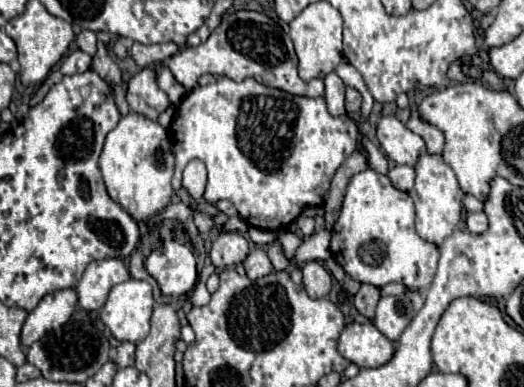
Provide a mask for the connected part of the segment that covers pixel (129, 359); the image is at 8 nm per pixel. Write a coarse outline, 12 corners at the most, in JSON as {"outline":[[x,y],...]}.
{"outline":[[120,343],[114,363],[118,367],[134,365],[134,343]]}

